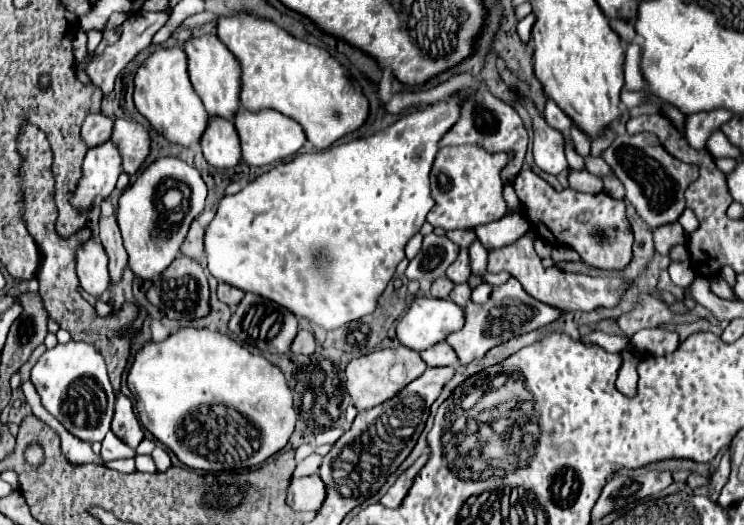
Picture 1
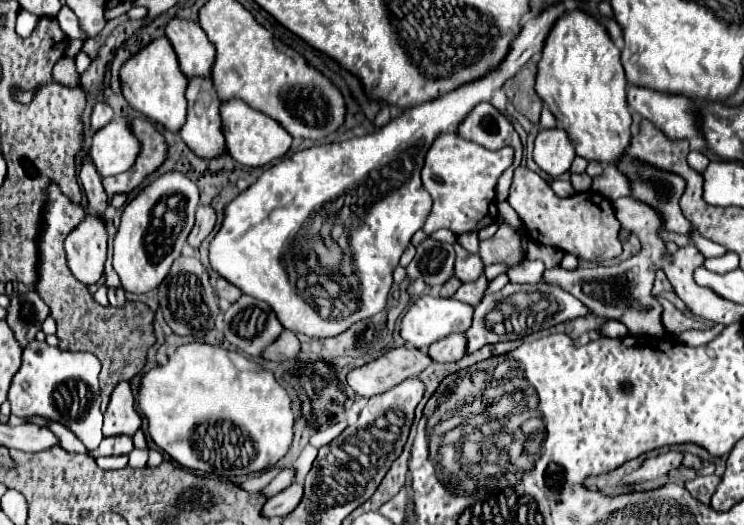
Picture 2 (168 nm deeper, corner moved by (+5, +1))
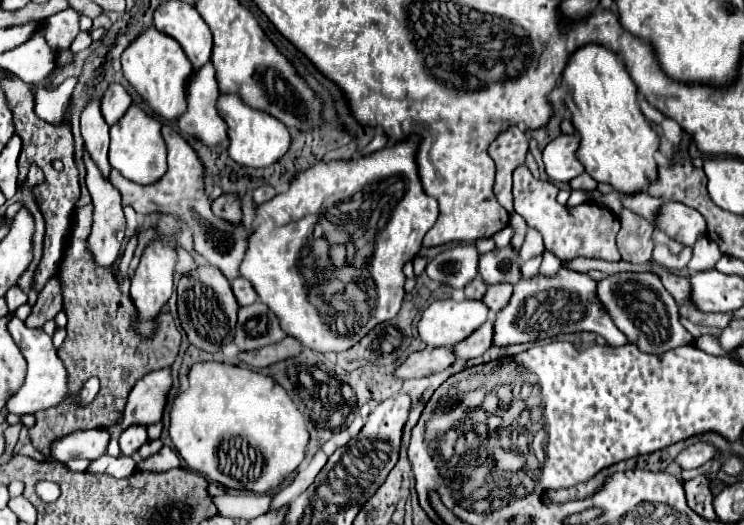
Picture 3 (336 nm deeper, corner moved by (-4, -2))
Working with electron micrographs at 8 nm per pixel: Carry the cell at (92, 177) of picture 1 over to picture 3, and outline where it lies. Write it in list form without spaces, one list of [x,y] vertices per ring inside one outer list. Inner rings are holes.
[[[130,105],[126,115],[110,127],[110,165],[116,167],[126,179],[150,185],[162,179],[166,173],[166,143],[162,139],[162,123],[142,111],[138,105]]]

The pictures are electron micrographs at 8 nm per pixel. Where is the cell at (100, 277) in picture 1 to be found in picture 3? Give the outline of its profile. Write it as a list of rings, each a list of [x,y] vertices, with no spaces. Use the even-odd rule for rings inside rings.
[[[84,149],[84,165],[86,165],[86,187],[92,195],[92,203],[94,203],[94,225],[92,225],[92,233],[88,237],[88,249],[94,255],[94,261],[102,267],[110,267],[120,251],[122,239],[124,239],[124,231],[126,231],[126,219],[122,213],[122,197],[120,191],[102,175],[102,171],[98,171],[98,165],[90,159],[88,151]]]

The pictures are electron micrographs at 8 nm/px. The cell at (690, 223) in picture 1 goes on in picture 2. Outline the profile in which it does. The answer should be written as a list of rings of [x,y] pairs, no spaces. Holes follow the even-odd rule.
[[[693,228],[693,232],[689,232],[689,238],[691,238],[691,242],[699,248],[699,252],[701,252],[705,258],[713,258],[713,256],[719,256],[719,254],[725,254],[725,252],[727,252],[721,244],[715,244],[715,242],[703,238],[697,228]]]

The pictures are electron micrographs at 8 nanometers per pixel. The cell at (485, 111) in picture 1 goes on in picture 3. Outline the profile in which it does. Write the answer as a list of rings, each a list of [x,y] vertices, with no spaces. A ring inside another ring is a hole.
[[[510,127],[508,131],[504,131],[488,149],[488,155],[494,159],[498,167],[494,195],[498,203],[510,213],[514,213],[512,209],[512,171],[524,163],[526,153],[528,153],[528,139],[524,131],[520,131],[518,127]]]

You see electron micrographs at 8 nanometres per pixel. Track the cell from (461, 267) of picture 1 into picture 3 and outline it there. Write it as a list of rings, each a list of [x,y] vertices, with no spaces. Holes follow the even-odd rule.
[[[508,245],[504,249],[494,249],[480,255],[480,275],[488,285],[518,283],[522,279],[518,251]]]

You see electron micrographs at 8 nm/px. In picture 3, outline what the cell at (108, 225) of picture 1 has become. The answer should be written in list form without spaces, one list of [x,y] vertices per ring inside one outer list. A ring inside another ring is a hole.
[[[90,99],[86,103],[86,109],[82,109],[80,115],[80,127],[82,127],[82,137],[84,145],[90,151],[92,159],[98,163],[102,169],[102,175],[108,177],[110,173],[110,163],[108,163],[108,123],[102,117],[100,111],[100,99]]]

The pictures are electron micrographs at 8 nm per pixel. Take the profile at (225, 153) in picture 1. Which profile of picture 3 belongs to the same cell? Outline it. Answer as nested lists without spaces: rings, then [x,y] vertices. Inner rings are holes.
[[[206,63],[204,67],[200,67],[198,71],[194,71],[190,75],[190,81],[188,81],[188,87],[186,87],[188,107],[186,107],[184,115],[178,117],[180,131],[184,131],[192,137],[198,137],[206,145],[222,143],[226,139],[226,125],[224,125],[224,121],[220,119],[220,115],[216,111],[216,99],[218,97],[220,97],[220,91],[218,91],[218,83],[216,83],[216,77],[214,77],[214,67],[212,67],[212,63]]]

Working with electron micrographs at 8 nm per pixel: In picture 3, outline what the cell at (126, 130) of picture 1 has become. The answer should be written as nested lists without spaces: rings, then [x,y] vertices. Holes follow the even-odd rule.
[[[170,125],[162,127],[162,135],[168,145],[168,171],[160,181],[156,181],[152,185],[138,185],[138,183],[122,177],[116,169],[110,171],[110,181],[114,183],[114,187],[120,189],[122,203],[134,207],[134,211],[140,215],[166,213],[166,215],[176,217],[180,223],[184,223],[192,231],[194,251],[198,255],[206,257],[206,261],[210,265],[216,265],[230,281],[240,277],[238,269],[246,255],[246,243],[248,243],[250,233],[242,225],[234,225],[212,213],[212,209],[210,209],[212,201],[204,187],[204,163],[196,155],[196,151],[190,147],[190,143],[180,133],[176,133]]]

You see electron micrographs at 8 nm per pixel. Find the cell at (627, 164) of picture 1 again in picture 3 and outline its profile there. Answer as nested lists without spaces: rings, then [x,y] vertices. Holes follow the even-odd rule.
[[[702,237],[694,245],[694,255],[688,263],[688,269],[690,269],[690,273],[714,269],[714,265],[720,261],[720,257],[722,257],[722,251],[718,249],[718,245],[714,241],[710,241],[708,237]]]

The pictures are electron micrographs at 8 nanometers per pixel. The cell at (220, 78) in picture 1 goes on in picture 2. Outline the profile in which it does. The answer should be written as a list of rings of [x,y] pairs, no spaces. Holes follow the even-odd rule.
[[[175,18],[167,24],[165,32],[177,52],[181,72],[187,78],[209,78],[209,68],[213,66],[215,52],[205,32],[201,32],[201,26],[191,20]]]

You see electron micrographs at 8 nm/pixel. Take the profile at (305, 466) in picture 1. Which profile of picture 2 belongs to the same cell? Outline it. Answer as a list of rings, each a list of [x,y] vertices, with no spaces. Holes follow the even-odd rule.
[[[291,466],[291,468],[285,468],[285,470],[281,470],[265,488],[263,488],[263,494],[265,496],[275,496],[277,492],[281,492],[283,488],[287,488],[291,482],[295,480],[295,468]]]

